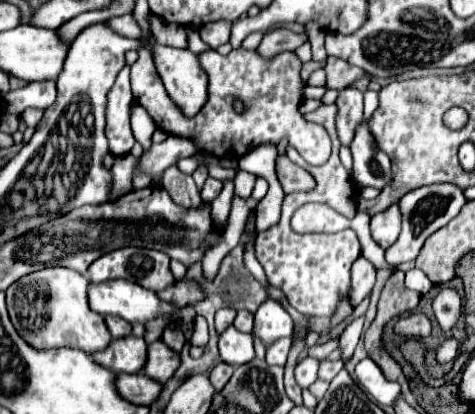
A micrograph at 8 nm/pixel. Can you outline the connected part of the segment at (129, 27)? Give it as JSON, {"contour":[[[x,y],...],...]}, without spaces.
{"contour":[[[122,16],[122,18],[114,18],[114,20],[108,20],[108,24],[122,36],[126,38],[140,38],[142,32],[136,24],[136,20],[132,16]]]}

